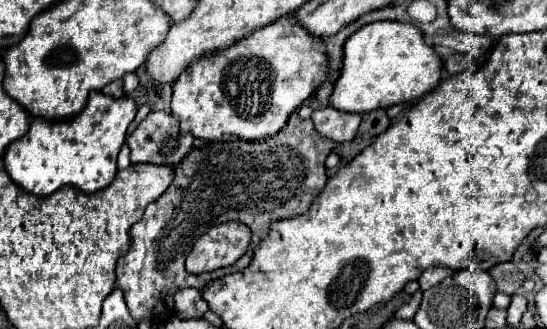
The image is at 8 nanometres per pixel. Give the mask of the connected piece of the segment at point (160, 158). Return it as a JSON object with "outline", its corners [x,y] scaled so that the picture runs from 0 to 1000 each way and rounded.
{"outline":[[[276,337],[232,416],[239,495],[324,502],[353,441],[346,404],[331,404],[327,374],[302,337]]]}

